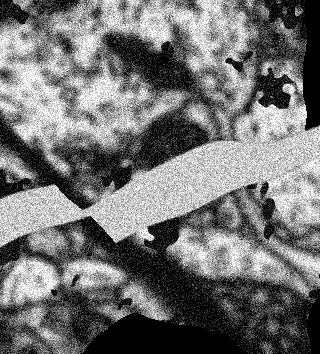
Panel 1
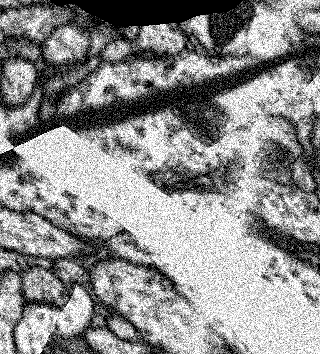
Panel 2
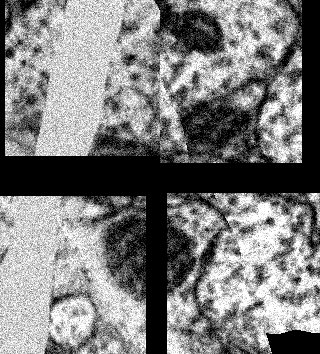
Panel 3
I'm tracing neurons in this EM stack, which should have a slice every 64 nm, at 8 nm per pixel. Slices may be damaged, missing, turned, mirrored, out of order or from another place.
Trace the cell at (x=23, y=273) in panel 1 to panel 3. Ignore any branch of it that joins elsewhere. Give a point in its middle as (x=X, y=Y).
(x=72, y=323)

